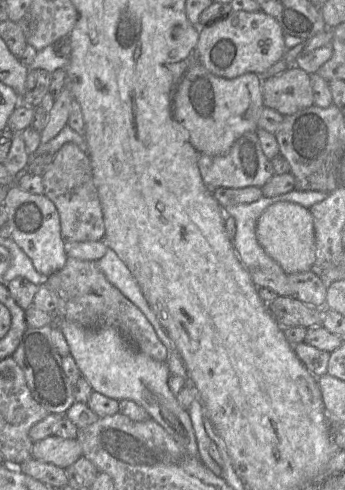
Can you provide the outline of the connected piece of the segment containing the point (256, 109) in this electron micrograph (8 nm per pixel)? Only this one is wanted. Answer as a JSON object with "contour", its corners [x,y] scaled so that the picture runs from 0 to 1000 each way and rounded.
{"contour":[[[571,124],[519,171],[504,239],[545,269],[554,294],[580,314],[635,318],[658,312],[704,273],[742,267],[765,218],[754,153],[722,147],[652,161],[614,151]]]}

